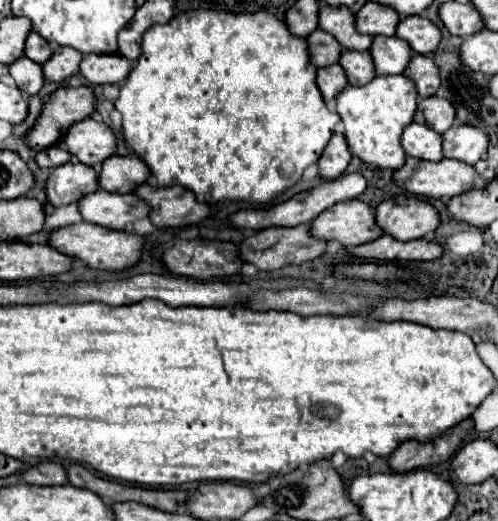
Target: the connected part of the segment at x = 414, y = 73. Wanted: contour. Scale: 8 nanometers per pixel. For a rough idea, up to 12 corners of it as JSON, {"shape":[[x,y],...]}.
{"shape":[[414,54],[404,74],[420,96],[434,96],[440,72],[432,56]]}

